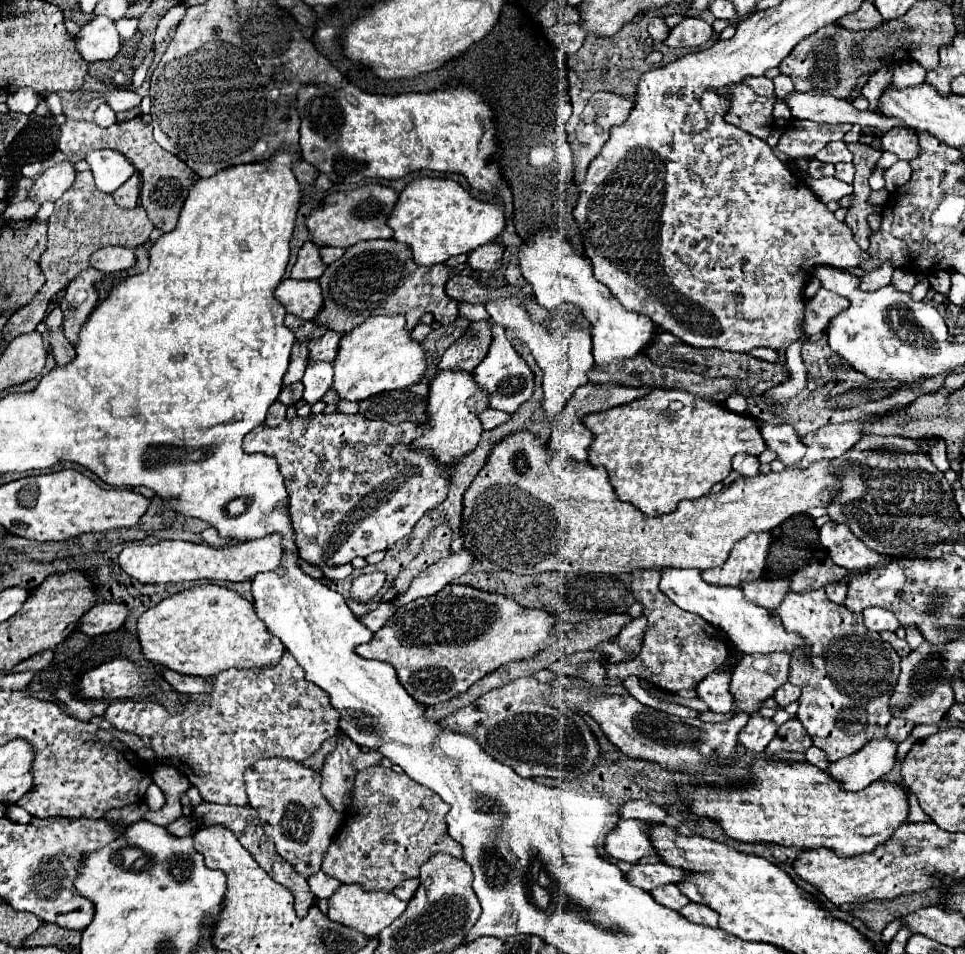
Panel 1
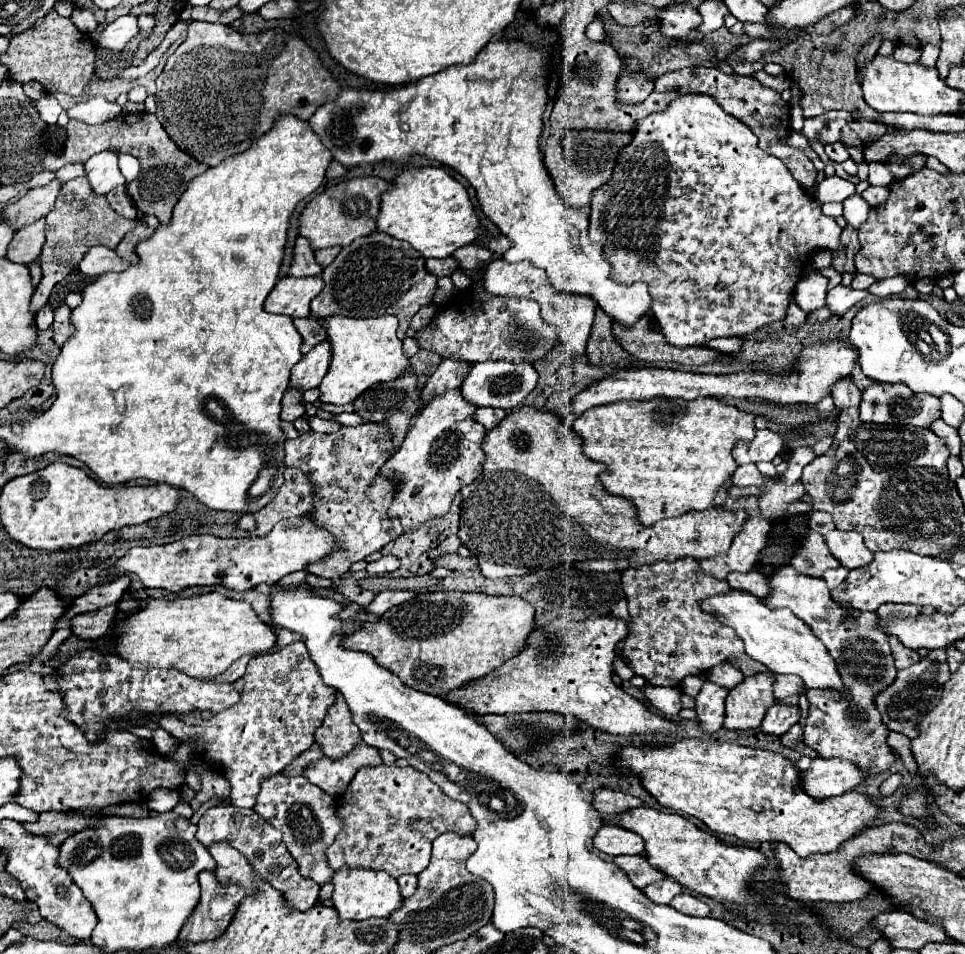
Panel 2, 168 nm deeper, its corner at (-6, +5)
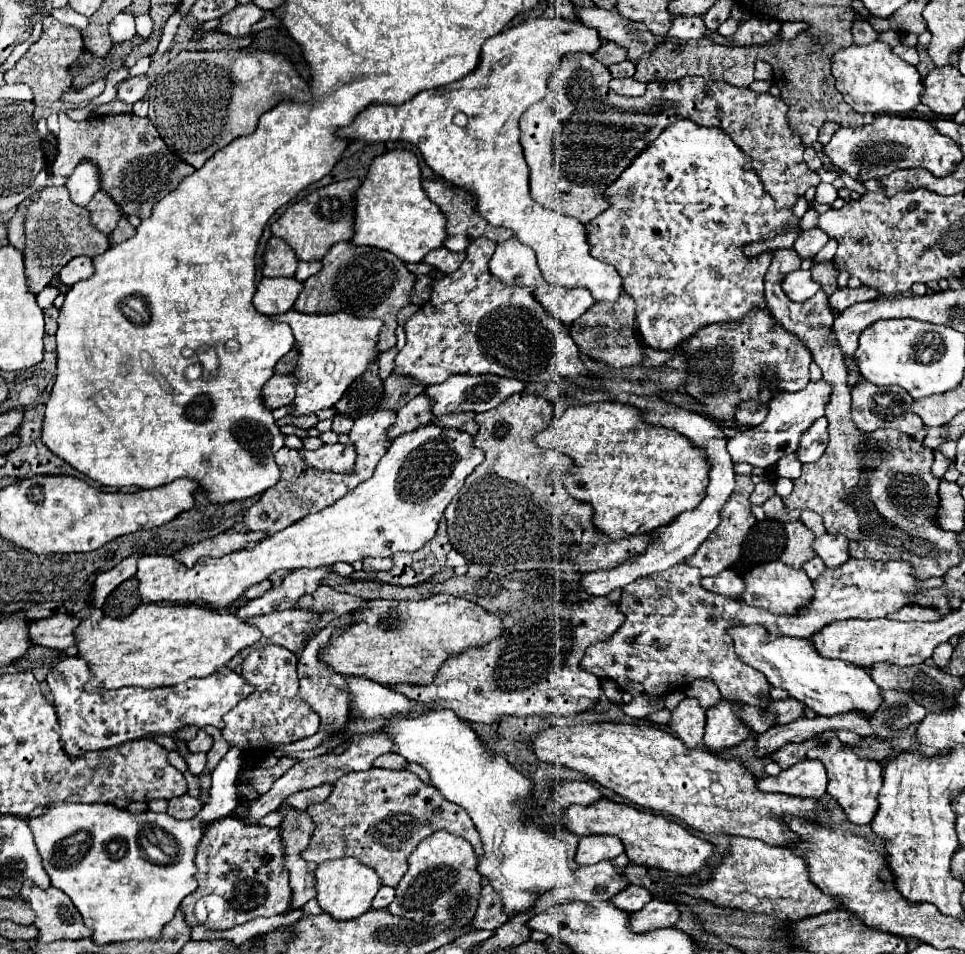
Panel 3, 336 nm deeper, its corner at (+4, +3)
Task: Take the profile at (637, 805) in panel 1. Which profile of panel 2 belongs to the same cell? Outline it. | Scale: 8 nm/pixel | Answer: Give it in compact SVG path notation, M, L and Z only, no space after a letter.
M598 789L594 793L596 799L596 807L600 807L600 813L604 817L612 817L612 815L620 815L624 811L642 807L644 801L632 795L626 795L622 791L612 791L612 789Z

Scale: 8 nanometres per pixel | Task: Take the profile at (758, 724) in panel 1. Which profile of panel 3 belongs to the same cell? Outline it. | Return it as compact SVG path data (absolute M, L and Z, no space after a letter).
M788 697L788 699L780 699L780 701L772 701L770 709L774 709L774 713L778 713L778 725L782 723L792 723L798 717L804 717L804 709L806 705L802 705L802 701Z

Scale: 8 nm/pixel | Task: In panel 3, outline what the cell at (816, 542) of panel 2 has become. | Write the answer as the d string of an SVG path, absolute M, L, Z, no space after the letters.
M788 521L784 523L786 529L786 549L782 553L782 563L800 569L802 563L806 563L808 559L812 559L816 553L812 551L812 541L814 541L814 533L800 521Z

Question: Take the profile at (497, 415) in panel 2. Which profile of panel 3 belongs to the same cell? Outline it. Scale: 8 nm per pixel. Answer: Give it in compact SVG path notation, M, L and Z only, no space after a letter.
M458 413L458 415L446 415L446 417L434 417L432 421L436 421L440 427L444 429L458 429L464 431L468 435L476 435L478 427L474 423L474 413Z

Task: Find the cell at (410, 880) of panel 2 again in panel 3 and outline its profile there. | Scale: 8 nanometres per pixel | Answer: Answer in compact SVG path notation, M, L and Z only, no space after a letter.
M380 887L380 891L376 893L374 901L372 901L372 909L384 909L394 901L394 889L392 887Z

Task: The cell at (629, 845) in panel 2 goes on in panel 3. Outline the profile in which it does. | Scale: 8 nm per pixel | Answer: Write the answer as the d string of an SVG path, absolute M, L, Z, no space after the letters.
M590 835L582 837L578 841L578 851L576 851L576 863L578 865L594 865L604 859L614 859L616 855L624 853L622 841L612 835Z

